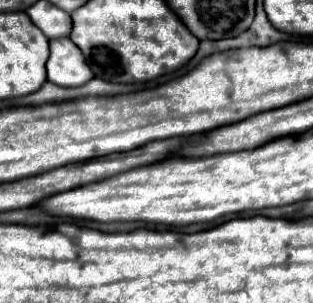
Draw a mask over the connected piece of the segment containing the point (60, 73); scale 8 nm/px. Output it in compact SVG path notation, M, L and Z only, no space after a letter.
M69 37L53 39L47 61L47 79L59 87L81 87L93 79L83 53Z

